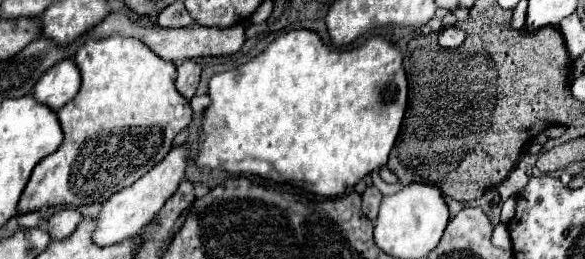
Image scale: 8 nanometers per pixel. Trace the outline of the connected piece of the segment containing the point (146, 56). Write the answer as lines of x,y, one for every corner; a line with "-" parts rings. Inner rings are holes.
119,33
105,39
87,37
75,53
75,63
81,71
81,89
71,103
57,111
65,139
55,153
35,165
19,201
21,211
37,211
49,205
105,203
113,193
133,185
149,169
161,163
171,151
173,137
191,121
191,107
175,89
175,65
163,61
139,39
123,37

